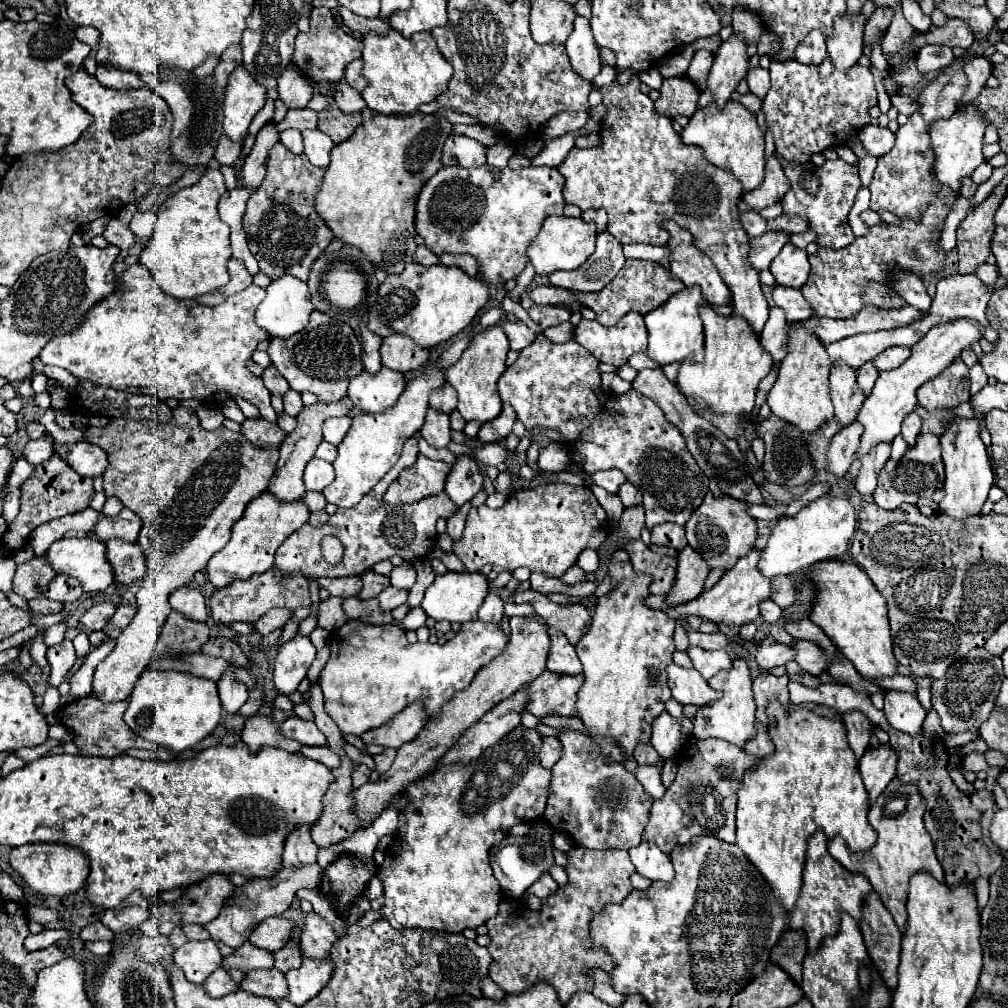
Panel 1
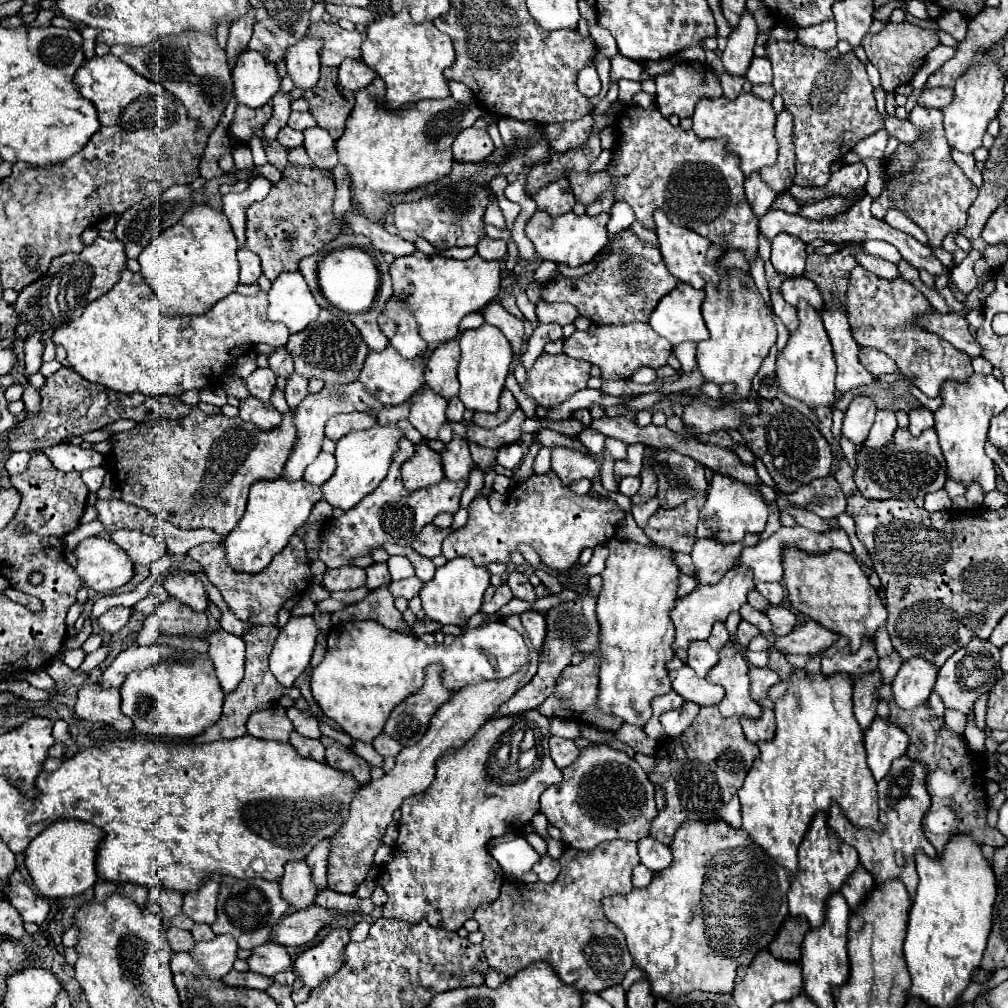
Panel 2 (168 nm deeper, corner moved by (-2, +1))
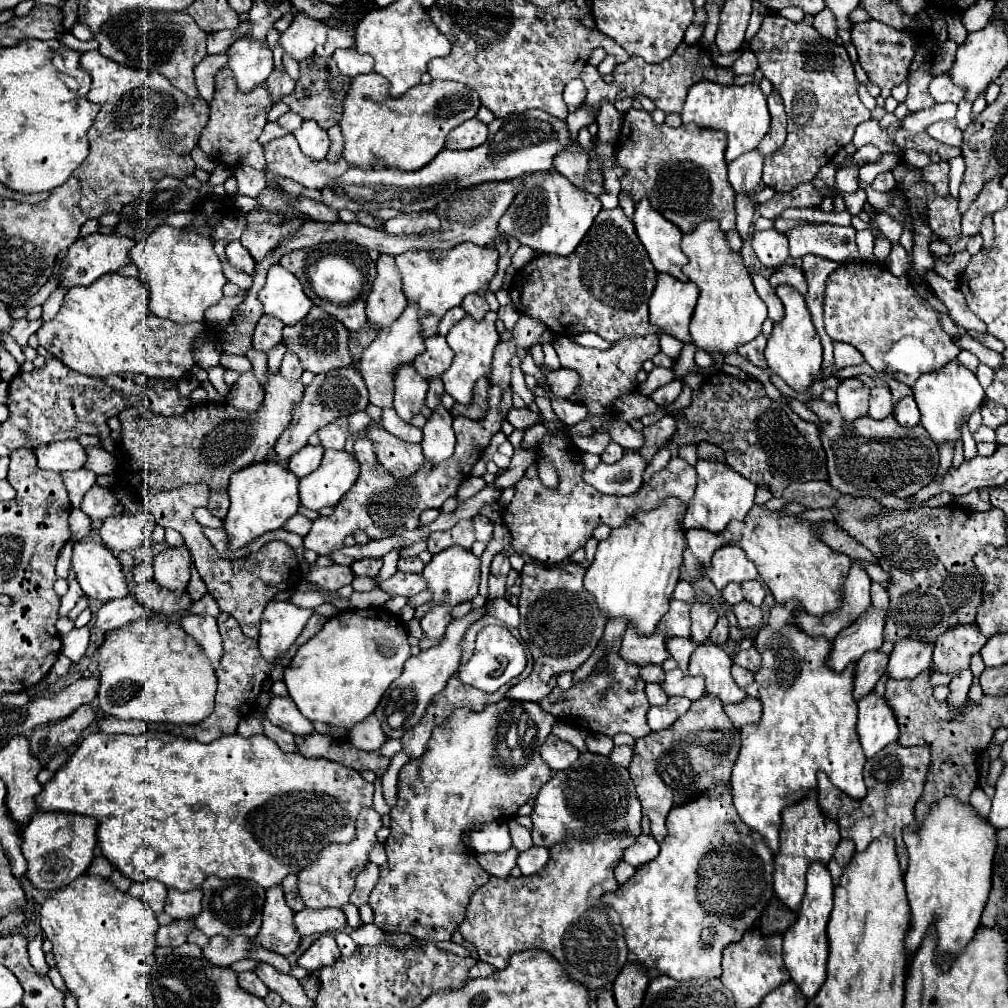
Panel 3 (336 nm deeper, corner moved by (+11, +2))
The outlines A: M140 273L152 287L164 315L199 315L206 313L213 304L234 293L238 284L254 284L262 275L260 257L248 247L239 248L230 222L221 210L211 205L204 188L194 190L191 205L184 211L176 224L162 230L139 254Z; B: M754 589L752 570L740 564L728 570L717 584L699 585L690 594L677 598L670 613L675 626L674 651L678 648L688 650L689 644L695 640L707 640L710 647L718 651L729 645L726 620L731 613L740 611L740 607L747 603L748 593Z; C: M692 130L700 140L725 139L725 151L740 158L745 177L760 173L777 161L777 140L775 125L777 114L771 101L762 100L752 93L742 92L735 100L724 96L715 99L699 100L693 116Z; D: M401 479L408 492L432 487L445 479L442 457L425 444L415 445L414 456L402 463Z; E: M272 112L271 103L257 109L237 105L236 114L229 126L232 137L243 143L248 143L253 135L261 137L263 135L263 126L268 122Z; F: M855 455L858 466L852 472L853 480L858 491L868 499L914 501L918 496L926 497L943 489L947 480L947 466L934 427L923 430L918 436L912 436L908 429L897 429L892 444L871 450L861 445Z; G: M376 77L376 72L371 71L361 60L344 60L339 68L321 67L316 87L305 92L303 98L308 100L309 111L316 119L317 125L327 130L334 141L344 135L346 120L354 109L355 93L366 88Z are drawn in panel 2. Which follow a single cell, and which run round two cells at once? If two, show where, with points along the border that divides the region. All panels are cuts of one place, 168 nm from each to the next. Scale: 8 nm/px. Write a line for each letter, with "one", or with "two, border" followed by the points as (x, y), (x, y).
A: two, border (239, 248), (236, 251), (239, 282)
B: two, border (724, 623), (722, 621), (716, 622), (707, 639)
C: one
D: one
E: one
F: one
G: two, border (337, 68), (336, 78), (339, 84), (346, 90), (354, 93)

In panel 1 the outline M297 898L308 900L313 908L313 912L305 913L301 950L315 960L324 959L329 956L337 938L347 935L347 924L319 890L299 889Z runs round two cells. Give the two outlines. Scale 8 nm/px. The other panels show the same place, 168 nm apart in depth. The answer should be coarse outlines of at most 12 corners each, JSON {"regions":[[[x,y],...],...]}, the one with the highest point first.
{"regions":[[[299,889],[313,912],[333,926],[337,938],[347,935],[347,924],[319,890]],[[314,912],[305,913],[303,954],[329,956],[337,934]]]}

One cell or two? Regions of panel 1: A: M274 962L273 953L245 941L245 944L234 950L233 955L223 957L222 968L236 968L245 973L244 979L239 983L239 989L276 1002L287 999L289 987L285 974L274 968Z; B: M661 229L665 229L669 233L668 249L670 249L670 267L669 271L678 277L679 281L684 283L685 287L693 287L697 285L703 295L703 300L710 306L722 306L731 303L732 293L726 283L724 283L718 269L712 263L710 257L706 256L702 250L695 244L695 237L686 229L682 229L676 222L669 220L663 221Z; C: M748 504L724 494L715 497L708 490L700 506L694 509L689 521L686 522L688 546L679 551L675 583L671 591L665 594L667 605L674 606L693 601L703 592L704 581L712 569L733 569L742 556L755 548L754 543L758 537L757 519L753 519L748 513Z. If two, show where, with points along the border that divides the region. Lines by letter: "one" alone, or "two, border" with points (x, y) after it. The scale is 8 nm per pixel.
A: two, border (273, 968), (257, 968), (249, 970), (245, 974)
B: one
C: two, border (688, 546), (701, 557), (711, 569)

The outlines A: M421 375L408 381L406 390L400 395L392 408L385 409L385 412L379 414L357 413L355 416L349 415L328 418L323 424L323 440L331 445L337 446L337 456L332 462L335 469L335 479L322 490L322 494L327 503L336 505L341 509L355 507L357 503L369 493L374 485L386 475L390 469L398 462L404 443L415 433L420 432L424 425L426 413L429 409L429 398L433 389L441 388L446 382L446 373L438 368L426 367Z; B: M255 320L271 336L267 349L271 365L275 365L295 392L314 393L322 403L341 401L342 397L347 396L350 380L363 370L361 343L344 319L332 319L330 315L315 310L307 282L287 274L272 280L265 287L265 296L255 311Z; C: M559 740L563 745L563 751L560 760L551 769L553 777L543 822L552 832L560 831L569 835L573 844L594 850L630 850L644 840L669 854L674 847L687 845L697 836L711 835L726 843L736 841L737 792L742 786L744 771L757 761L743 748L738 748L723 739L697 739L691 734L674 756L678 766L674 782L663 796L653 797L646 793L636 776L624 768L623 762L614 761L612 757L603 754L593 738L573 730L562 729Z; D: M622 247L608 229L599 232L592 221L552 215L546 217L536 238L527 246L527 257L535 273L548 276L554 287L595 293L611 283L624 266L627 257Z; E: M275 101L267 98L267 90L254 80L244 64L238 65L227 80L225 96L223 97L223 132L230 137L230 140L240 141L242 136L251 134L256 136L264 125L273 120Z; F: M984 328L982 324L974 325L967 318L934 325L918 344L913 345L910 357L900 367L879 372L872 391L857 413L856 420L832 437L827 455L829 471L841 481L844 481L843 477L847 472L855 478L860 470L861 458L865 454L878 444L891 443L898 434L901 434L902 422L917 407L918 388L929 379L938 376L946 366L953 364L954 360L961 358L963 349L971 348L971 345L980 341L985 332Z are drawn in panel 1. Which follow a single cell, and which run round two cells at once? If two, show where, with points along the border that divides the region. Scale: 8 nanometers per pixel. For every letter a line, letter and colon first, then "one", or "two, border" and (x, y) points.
A: two, border (352, 417), (349, 428), (337, 446)
B: two, border (315, 310), (310, 314), (307, 325), (298, 332), (286, 338), (277, 336), (271, 338)
C: two, border (654, 797), (648, 814), (648, 820), (642, 830), (643, 839)
D: two, border (599, 232), (596, 236), (591, 255), (582, 264), (571, 270), (558, 269), (546, 275)
E: two, border (267, 98), (249, 122), (247, 127), (248, 133)
F: two, border (856, 420), (862, 425), (862, 433), (855, 457), (849, 466), (849, 471)

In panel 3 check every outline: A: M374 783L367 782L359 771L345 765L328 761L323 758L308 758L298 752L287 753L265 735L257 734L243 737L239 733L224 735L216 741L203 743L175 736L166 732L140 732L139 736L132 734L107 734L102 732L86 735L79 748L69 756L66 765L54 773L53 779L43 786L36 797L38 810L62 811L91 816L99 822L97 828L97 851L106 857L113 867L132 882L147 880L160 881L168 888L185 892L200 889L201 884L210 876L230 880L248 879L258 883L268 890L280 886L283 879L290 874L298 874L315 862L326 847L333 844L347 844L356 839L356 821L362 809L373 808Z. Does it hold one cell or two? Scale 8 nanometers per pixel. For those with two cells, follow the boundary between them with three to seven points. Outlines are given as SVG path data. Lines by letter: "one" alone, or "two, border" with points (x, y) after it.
A: one

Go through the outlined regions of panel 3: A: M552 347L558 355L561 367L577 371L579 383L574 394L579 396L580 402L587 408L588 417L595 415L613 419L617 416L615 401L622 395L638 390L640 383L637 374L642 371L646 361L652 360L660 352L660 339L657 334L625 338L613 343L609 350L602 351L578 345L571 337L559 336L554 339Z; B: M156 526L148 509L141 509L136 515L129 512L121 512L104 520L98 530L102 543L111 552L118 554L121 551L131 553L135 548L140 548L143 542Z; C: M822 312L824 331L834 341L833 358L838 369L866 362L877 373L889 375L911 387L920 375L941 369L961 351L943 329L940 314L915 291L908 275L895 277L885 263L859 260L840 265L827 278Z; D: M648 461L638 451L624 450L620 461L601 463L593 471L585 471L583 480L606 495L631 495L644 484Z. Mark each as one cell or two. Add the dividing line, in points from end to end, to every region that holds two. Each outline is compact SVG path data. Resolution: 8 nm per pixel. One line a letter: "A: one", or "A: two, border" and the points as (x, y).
A: one
B: one
C: two, border (834, 341), (851, 344), (860, 353), (864, 361)
D: one

